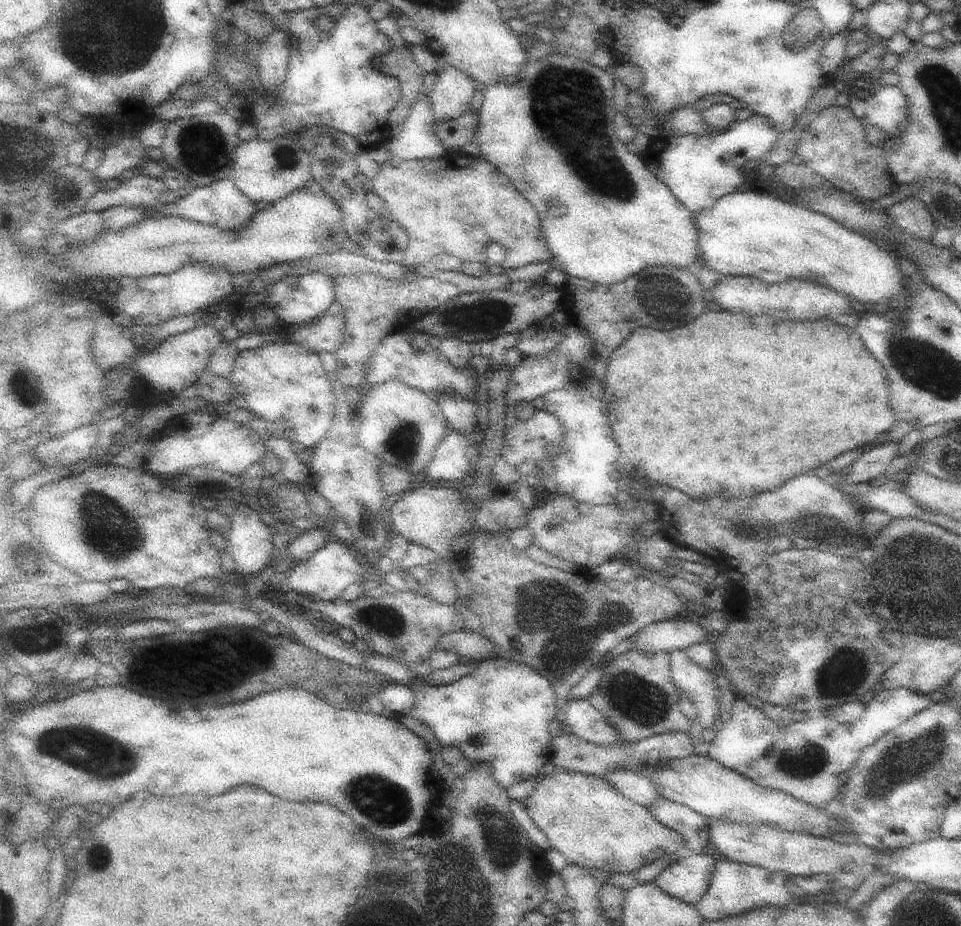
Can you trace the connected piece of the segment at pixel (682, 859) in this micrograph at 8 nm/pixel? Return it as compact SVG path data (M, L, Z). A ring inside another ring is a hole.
M707 852L678 855L656 878L656 884L674 898L696 906L706 892L715 873L717 857Z

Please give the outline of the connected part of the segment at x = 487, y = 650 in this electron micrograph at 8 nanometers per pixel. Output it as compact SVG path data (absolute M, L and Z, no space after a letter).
M466 628L442 636L437 646L445 651L454 651L470 661L490 658L495 651L490 640L487 640L481 632L469 631Z

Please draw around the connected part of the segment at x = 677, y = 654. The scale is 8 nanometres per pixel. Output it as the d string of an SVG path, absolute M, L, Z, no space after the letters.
M676 649L670 653L674 682L678 692L689 694L697 710L697 718L703 728L712 728L714 720L720 718L720 705L713 673L702 668L686 649Z

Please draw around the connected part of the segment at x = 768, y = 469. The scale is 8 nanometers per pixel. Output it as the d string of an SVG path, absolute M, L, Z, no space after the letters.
M710 310L698 316L692 324L686 324L676 330L656 330L650 327L638 327L632 336L617 348L608 362L606 376L606 404L610 408L610 422L614 428L614 442L622 448L618 460L618 470L622 477L630 476L637 488L644 488L636 478L648 478L658 484L668 484L682 490L690 498L700 496L722 496L728 492L734 498L750 498L786 484L786 480L802 475L812 475L814 470L836 456L874 443L883 432L890 431L896 422L890 404L890 386L884 368L868 352L862 338L856 330L838 326L834 320L816 320L816 322L788 322L774 320L770 316L742 316L726 310Z

